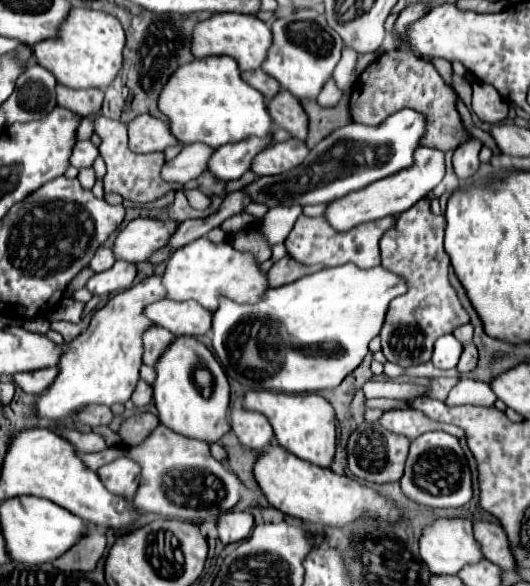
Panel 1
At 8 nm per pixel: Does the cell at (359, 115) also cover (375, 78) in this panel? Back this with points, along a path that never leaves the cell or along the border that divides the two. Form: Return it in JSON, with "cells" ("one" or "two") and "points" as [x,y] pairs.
{"cells":"one","points":[[368,97]]}

